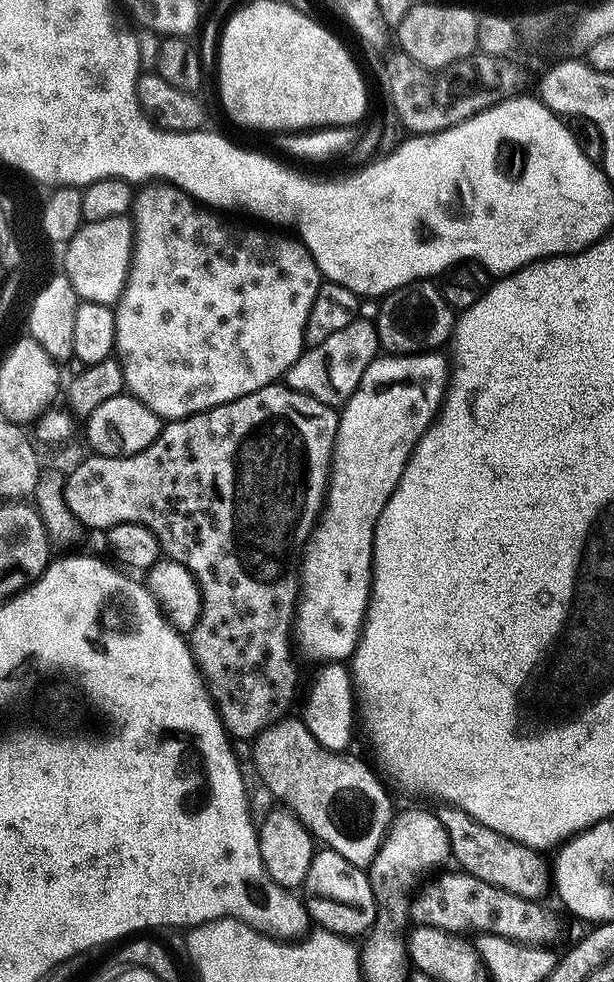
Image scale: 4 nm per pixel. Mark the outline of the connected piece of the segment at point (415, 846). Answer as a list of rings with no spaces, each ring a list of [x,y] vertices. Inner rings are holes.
[[[422,808],[397,811],[389,823],[389,829],[381,841],[368,867],[372,893],[377,901],[400,896],[412,887],[418,872],[428,870],[450,858],[450,841],[443,821]]]

